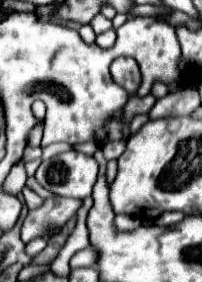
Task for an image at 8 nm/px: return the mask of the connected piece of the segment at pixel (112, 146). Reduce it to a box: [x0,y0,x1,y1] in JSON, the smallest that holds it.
[102,141,126,161]

